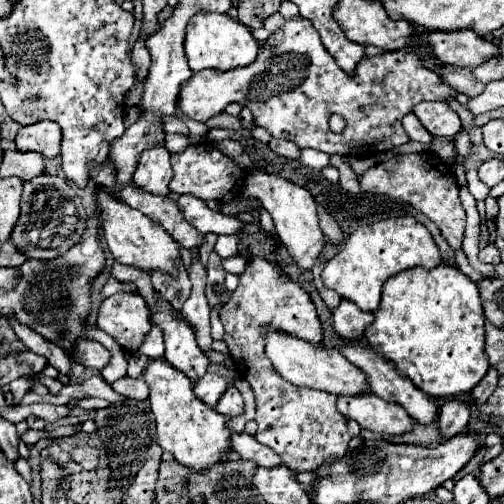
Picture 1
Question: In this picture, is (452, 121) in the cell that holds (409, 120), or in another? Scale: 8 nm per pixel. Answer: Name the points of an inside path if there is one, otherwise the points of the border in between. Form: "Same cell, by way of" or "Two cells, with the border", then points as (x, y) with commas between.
Two cells, with the border (413, 112), (414, 115), (416, 115), (416, 117), (418, 117), (418, 119), (420, 120), (420, 123), (422, 123), (422, 125), (433, 135), (433, 138)

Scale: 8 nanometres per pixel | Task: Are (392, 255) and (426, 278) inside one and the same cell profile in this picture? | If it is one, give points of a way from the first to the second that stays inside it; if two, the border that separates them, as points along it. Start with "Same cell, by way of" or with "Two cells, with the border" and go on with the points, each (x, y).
Two cells, with the border (374, 314), (381, 303), (382, 287), (390, 277), (413, 268), (433, 269), (443, 262)

